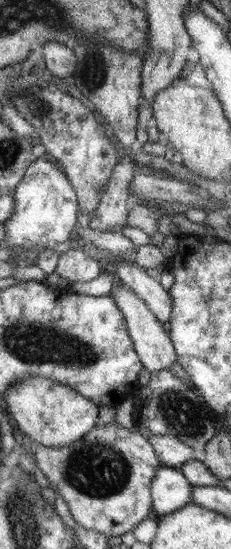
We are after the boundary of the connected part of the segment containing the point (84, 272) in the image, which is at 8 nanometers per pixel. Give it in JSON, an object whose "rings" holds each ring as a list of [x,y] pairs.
{"rings":[[[69,249],[67,253],[59,256],[59,262],[54,272],[68,281],[69,285],[73,283],[91,281],[101,273],[101,263],[85,255],[82,250]]]}

